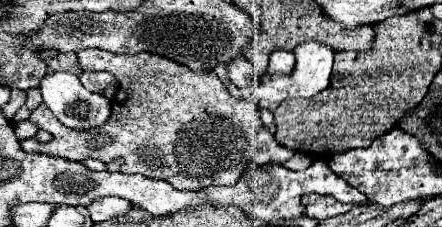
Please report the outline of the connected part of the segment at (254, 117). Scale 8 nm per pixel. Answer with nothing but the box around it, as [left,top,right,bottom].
[20,48,293,192]

